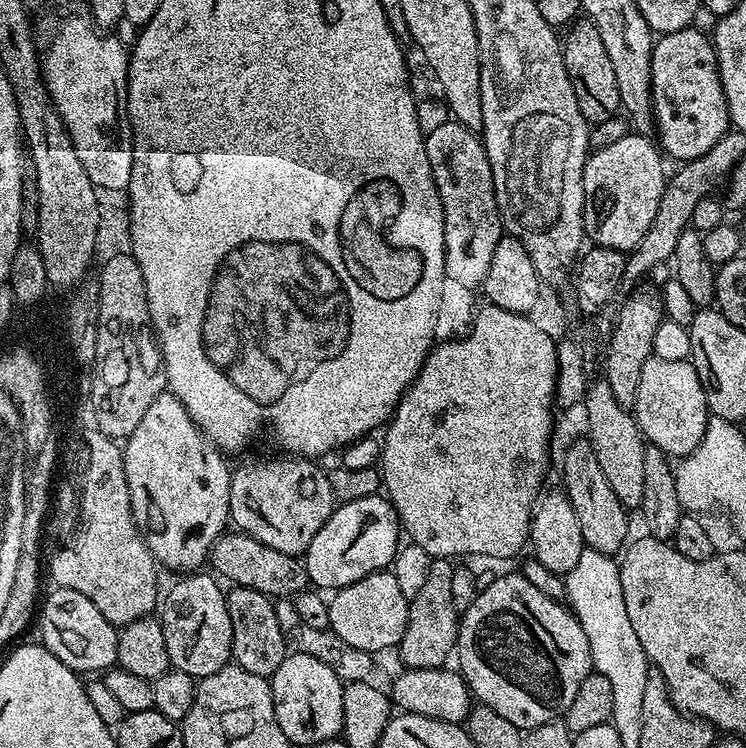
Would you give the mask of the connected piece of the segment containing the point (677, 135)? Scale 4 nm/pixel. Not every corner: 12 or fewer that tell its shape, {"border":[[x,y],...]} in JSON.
{"border":[[693,26],[652,45],[652,114],[676,162],[729,131],[716,49]]}

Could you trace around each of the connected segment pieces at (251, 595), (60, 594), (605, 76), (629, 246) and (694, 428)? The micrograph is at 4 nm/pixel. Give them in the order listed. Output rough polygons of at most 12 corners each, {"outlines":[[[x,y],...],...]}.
{"outlines":[[[229,587],[232,660],[271,678],[290,652],[273,597]],[[78,590],[43,597],[44,647],[77,674],[118,658],[117,625]],[[587,18],[562,40],[578,110],[595,126],[621,111],[614,66]],[[627,134],[584,164],[584,230],[625,254],[664,193],[661,149]],[[653,355],[632,413],[676,460],[704,437],[710,413],[691,361]]]}

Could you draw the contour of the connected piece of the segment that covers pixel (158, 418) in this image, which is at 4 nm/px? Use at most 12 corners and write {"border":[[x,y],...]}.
{"border":[[167,390],[123,441],[132,517],[192,574],[230,524],[225,453]]}

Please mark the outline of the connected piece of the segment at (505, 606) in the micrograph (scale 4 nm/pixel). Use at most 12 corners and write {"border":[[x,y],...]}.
{"border":[[497,575],[459,617],[458,671],[518,729],[593,671],[561,601]]}

